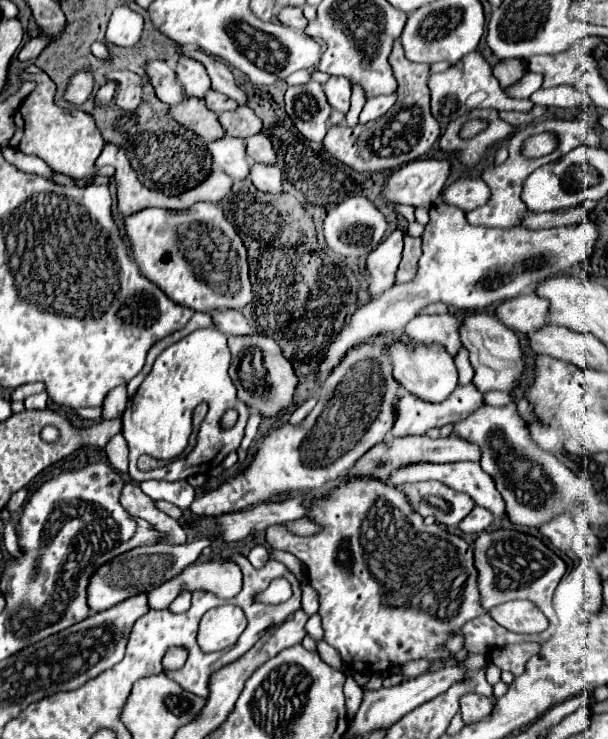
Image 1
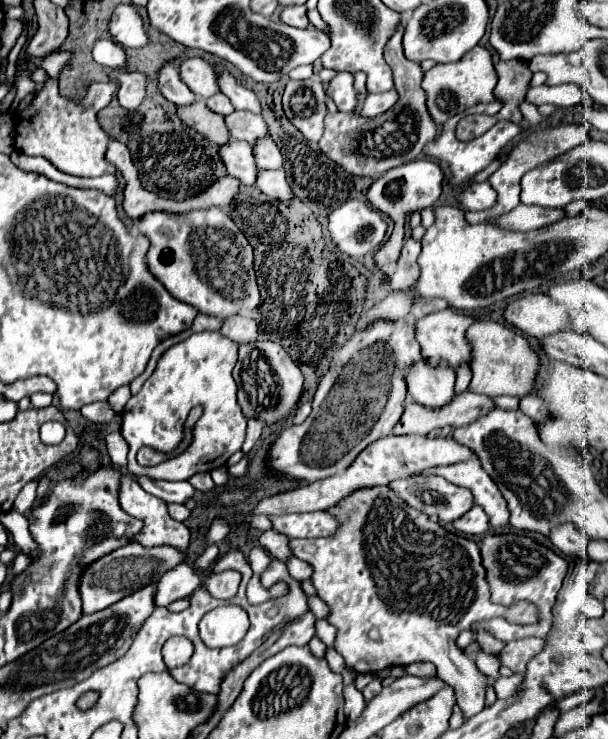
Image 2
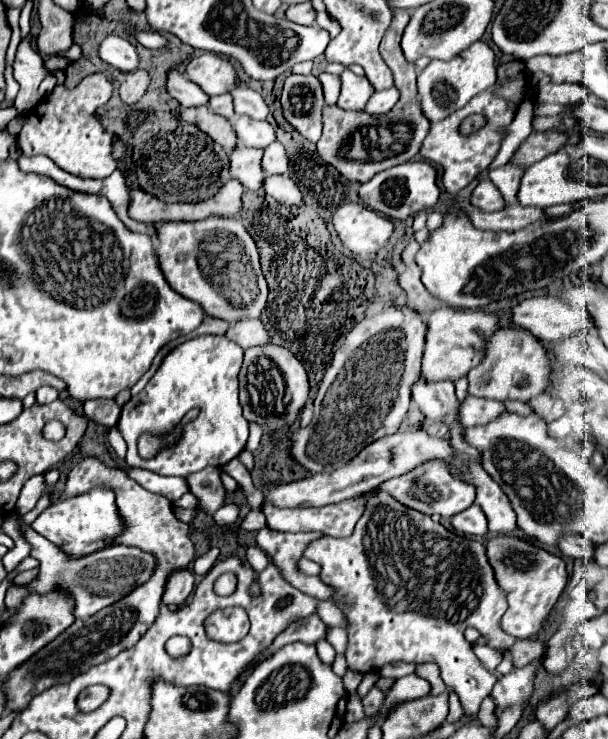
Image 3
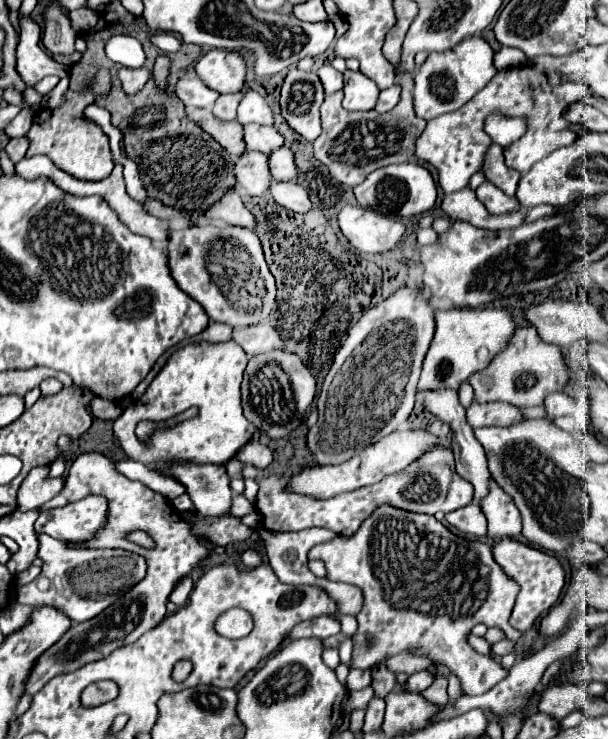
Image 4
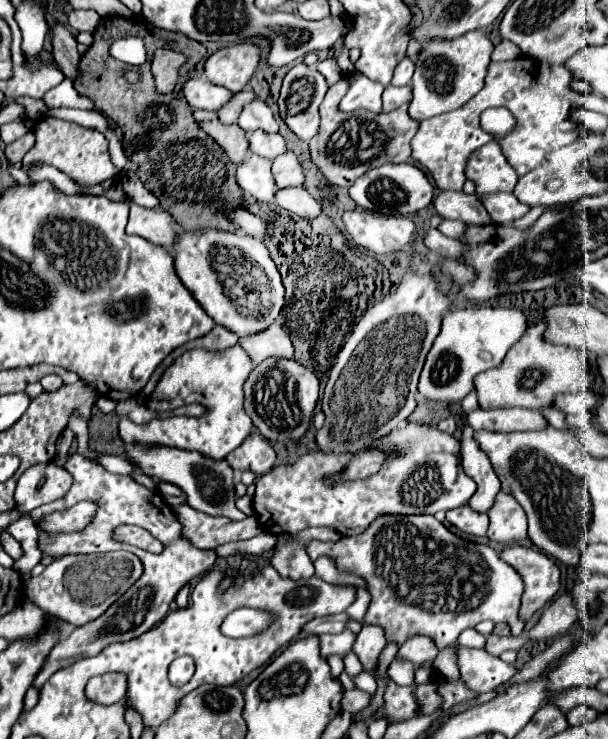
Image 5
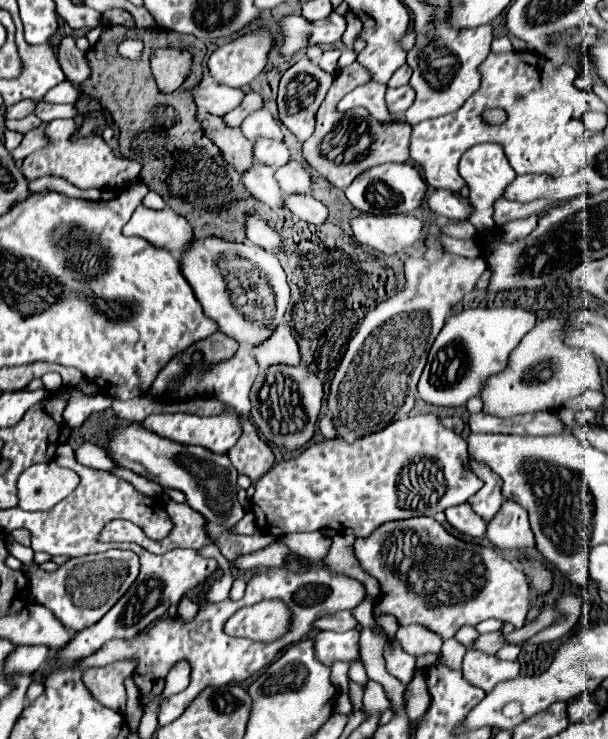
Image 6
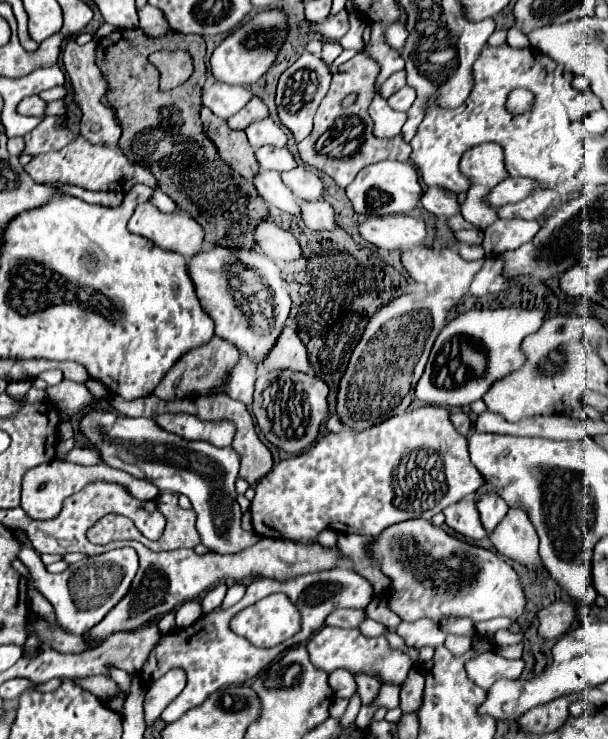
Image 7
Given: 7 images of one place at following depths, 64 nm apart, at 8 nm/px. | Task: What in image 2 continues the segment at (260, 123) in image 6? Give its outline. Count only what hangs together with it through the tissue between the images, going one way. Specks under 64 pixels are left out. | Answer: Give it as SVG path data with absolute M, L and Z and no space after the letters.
M218 64L218 82L220 82L220 90L230 98L236 110L250 110L254 114L260 114L262 106L260 106L258 96L252 90L236 84L234 76L226 70L224 64Z

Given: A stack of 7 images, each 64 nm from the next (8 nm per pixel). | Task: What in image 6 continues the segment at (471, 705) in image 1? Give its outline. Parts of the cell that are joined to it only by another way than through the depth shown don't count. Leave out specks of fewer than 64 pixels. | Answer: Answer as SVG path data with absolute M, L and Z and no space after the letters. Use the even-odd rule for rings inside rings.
M408 518L398 522L382 524L372 536L358 538L354 544L356 558L370 572L378 578L382 588L382 598L376 604L374 612L378 614L392 614L398 618L398 624L424 624L438 632L444 640L452 638L454 632L464 624L478 624L486 618L498 618L512 622L516 628L522 628L526 620L526 612L530 606L530 590L526 582L526 574L520 572L512 562L500 556L500 552L492 548L482 548L472 542L464 542L452 534L448 534L442 524L434 518ZM318 531L288 534L280 540L284 540L284 544L294 548L294 552L300 552L302 556L322 556L332 544L332 539L323 537ZM468 650L462 662L462 672L470 684L490 692L498 682L516 678L520 674L520 662L504 662L495 655Z

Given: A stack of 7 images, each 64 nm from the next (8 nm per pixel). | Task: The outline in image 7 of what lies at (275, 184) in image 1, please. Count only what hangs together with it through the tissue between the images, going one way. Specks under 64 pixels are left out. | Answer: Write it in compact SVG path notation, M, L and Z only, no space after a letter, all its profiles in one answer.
M302 202L304 208L304 224L312 230L334 230L338 228L336 218L334 218L334 208L328 202Z

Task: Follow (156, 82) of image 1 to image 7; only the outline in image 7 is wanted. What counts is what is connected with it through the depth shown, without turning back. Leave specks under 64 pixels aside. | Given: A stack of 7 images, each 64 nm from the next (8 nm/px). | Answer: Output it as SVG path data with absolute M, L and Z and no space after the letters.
M214 80L204 86L202 104L210 108L216 116L228 120L230 116L240 112L252 98L254 98L254 92L244 86L230 86Z

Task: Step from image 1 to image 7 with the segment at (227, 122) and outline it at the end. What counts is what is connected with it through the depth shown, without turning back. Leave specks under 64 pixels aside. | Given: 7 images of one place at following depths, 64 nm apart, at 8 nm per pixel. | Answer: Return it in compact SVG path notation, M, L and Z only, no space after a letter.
M260 148L256 150L256 160L264 170L276 170L276 172L286 172L296 168L294 156L286 148Z

